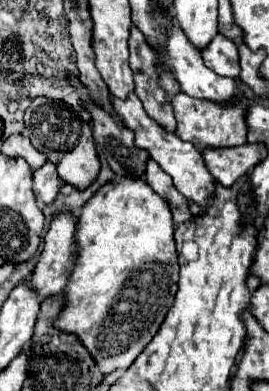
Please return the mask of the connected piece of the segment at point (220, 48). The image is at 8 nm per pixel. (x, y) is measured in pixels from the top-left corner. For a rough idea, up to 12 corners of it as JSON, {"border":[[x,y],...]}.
{"border":[[216,34],[202,52],[218,76],[238,78],[236,44]]}

